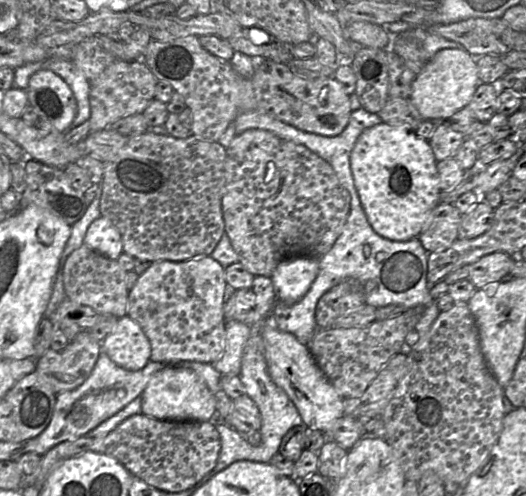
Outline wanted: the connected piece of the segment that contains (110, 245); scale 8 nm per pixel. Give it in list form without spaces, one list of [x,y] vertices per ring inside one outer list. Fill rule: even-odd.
[[[102,216],[89,225],[83,243],[111,260],[116,260],[123,253],[120,233],[108,219]]]

